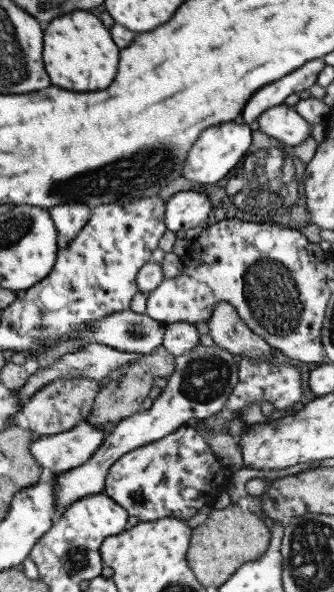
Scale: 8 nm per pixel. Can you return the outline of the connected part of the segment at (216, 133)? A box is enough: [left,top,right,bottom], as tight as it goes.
[181,116,252,185]

